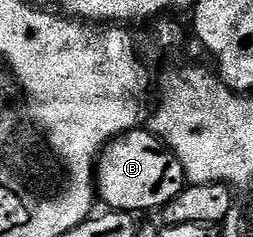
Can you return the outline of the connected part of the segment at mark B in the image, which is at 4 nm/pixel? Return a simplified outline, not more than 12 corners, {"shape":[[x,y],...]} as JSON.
{"shape":[[137,127],[100,154],[96,188],[112,211],[163,210],[182,163]]}

